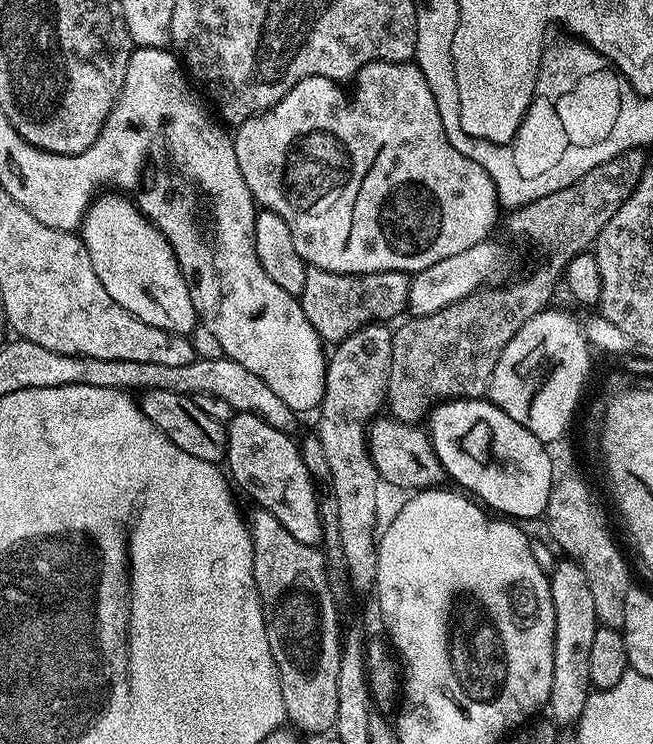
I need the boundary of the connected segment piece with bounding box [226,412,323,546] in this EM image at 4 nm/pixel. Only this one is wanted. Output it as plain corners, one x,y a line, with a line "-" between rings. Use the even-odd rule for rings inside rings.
236,412
227,421
226,427
226,472
234,481
235,487
244,488
245,494
253,500
253,505
274,514
274,518
278,518
278,522
282,522
282,526
286,526
286,530
290,530
290,534
298,538
298,542
319,545
323,538
321,501
316,500
316,484
303,461
301,445
296,440
292,441
288,432
270,426
265,420
249,412

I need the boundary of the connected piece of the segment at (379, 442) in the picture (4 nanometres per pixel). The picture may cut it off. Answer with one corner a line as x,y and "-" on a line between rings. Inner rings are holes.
384,414
368,424
367,444
369,457
377,468
379,479
385,485
388,483
396,488
427,490
441,487
445,483
444,467
442,462
438,462
438,454
434,454
432,440
423,427
403,424
401,420
394,420
391,415

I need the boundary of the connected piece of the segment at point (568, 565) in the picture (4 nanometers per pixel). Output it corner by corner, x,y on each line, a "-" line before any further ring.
560,558
548,577
550,598
554,602
554,678
550,682
547,707
552,708
551,719
557,725
575,725
590,695
590,642
598,627
594,598
586,586
582,566
571,558

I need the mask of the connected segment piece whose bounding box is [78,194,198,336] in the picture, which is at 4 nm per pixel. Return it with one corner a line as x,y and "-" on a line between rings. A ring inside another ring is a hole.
123,194
97,195
84,215
84,222
78,232
94,266
94,274
98,274
102,286
106,286
106,294
110,294
110,298
114,298
118,306
130,310
130,314
142,318
142,322
150,326
158,326
180,336
188,336
196,328
198,321
194,302
190,298
190,290
184,281
180,263
174,258
170,242
166,242
166,238
141,214
140,209
129,197

